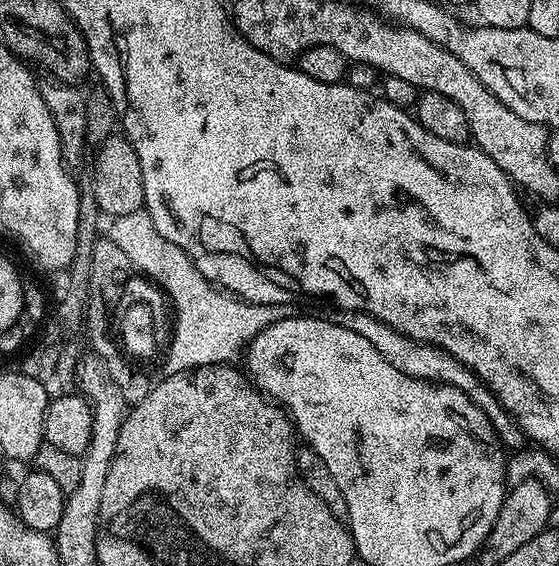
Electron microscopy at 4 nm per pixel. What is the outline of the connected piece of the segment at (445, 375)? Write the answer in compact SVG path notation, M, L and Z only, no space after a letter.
M340 311L338 321L343 327L350 329L350 333L358 333L361 337L366 337L366 341L370 341L370 345L374 345L374 349L378 349L378 353L382 353L382 357L386 361L390 361L390 365L394 365L402 373L406 373L406 377L424 379L427 383L444 383L448 387L466 393L466 397L470 397L470 401L474 401L474 405L478 405L478 409L482 409L482 413L486 413L490 425L496 431L496 438L500 440L500 445L505 452L515 453L525 450L526 440L523 429L512 421L512 418L508 416L508 410L496 400L491 389L469 367L464 367L440 348L414 341L361 311Z

